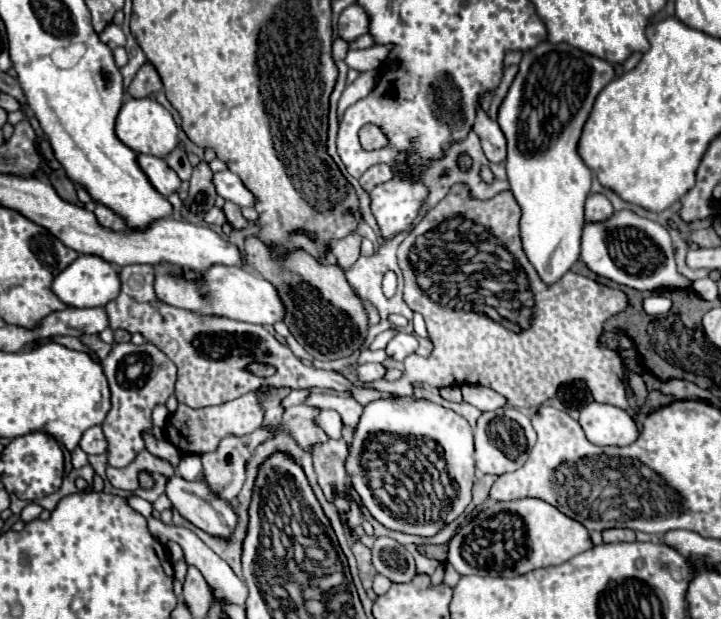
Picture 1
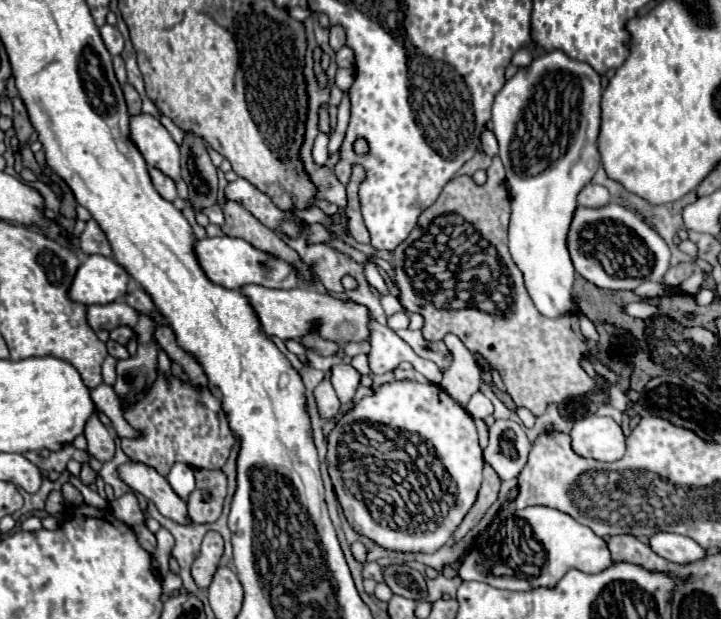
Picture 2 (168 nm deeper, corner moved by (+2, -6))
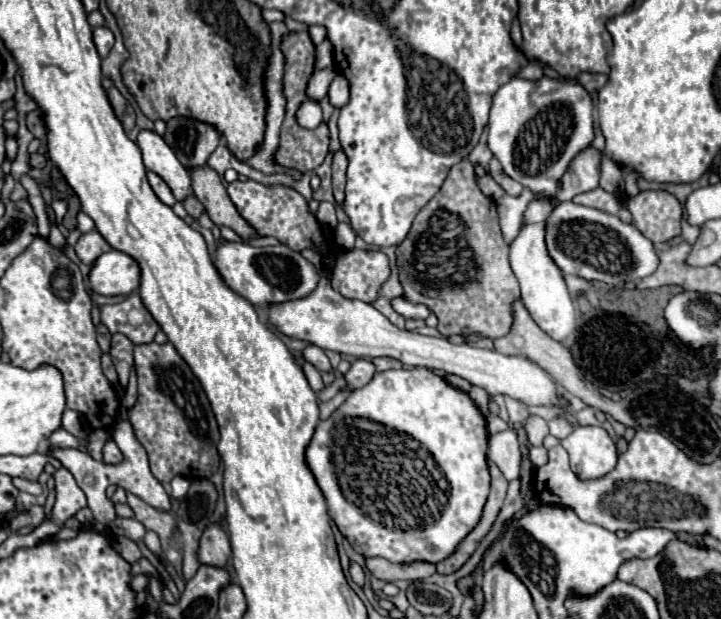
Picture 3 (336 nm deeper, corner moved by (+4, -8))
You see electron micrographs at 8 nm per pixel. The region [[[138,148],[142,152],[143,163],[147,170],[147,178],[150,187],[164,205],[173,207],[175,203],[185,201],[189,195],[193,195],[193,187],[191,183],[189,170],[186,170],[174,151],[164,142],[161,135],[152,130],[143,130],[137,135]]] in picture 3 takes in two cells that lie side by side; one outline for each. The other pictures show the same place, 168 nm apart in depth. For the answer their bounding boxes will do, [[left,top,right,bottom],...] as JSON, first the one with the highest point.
[[137,130,193,202],[147,170,177,207]]

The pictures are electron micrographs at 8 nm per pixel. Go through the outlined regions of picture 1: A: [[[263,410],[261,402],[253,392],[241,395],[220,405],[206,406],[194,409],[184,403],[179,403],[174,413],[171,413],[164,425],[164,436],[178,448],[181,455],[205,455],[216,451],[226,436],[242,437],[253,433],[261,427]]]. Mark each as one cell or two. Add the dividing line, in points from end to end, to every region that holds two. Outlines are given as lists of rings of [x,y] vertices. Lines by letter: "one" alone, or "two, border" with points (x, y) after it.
A: one

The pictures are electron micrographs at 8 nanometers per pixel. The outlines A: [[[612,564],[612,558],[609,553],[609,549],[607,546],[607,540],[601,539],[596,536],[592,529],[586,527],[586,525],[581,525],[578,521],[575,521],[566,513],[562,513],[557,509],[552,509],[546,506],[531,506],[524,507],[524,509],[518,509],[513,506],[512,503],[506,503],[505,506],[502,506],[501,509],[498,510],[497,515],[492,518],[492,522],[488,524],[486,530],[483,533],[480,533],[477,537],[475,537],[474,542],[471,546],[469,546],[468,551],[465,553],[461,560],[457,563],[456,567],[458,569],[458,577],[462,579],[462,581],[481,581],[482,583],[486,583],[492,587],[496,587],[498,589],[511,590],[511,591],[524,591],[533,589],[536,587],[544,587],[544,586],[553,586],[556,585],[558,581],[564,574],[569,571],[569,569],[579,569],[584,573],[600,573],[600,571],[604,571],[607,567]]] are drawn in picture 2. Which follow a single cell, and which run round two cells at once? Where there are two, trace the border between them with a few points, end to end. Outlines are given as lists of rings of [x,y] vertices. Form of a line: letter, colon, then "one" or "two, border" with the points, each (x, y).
A: one

